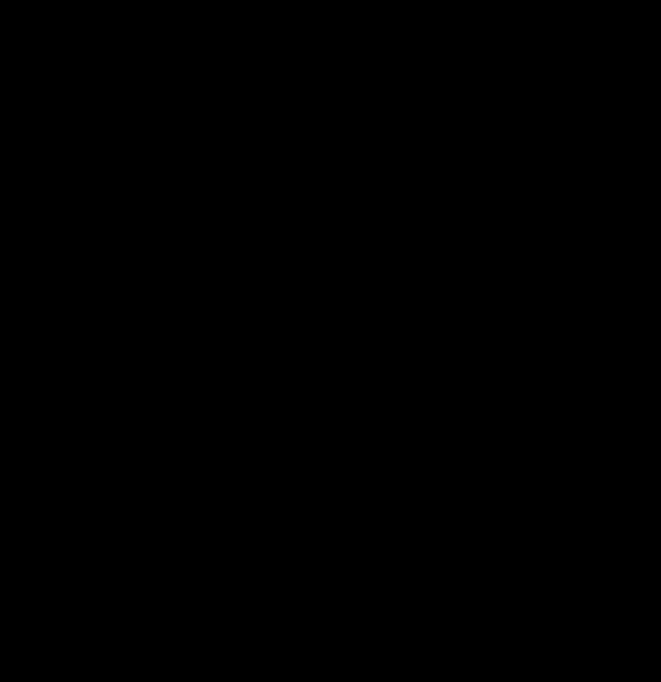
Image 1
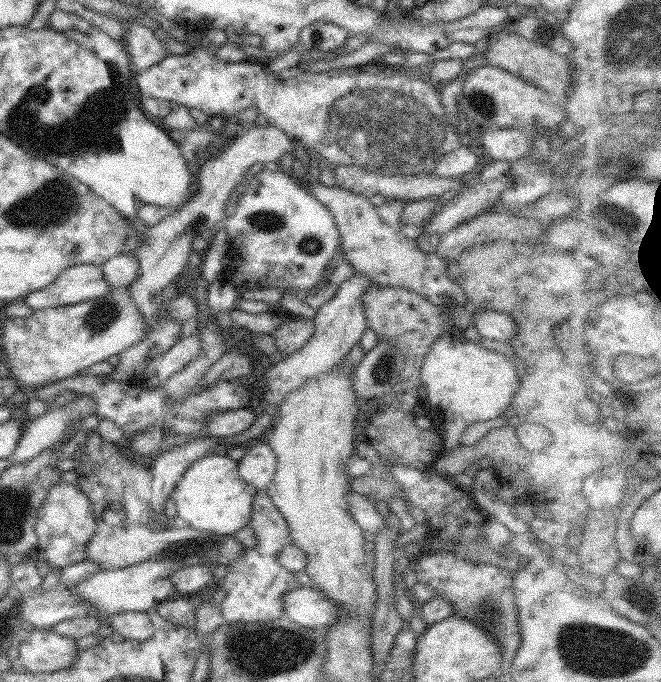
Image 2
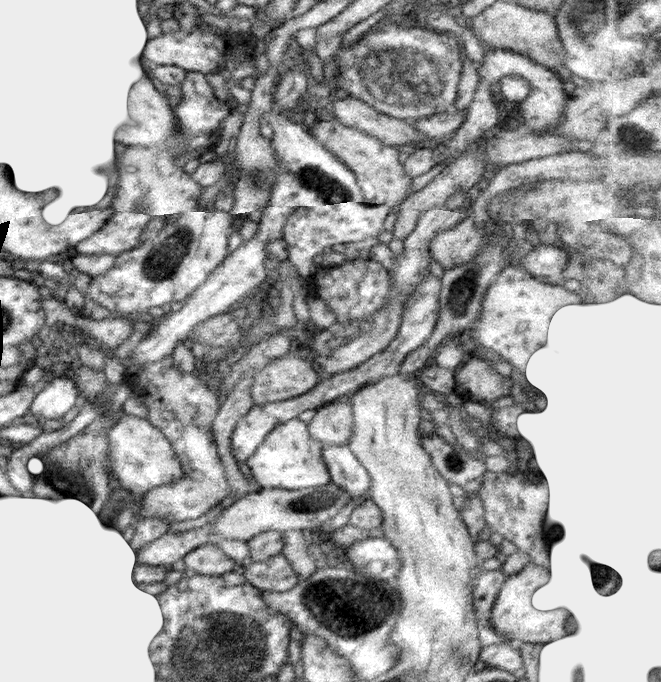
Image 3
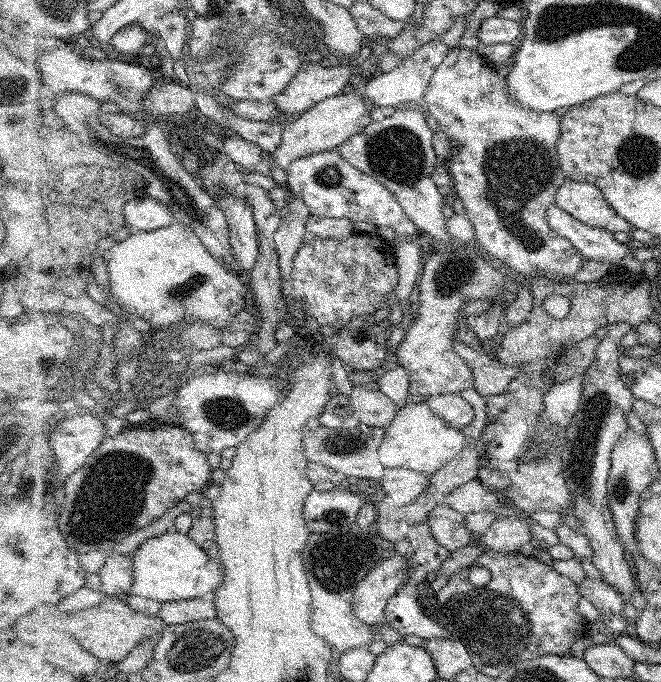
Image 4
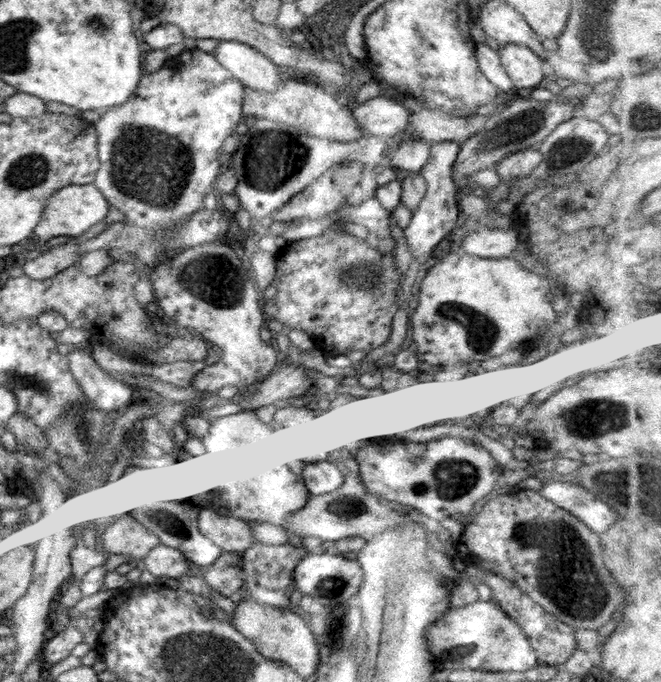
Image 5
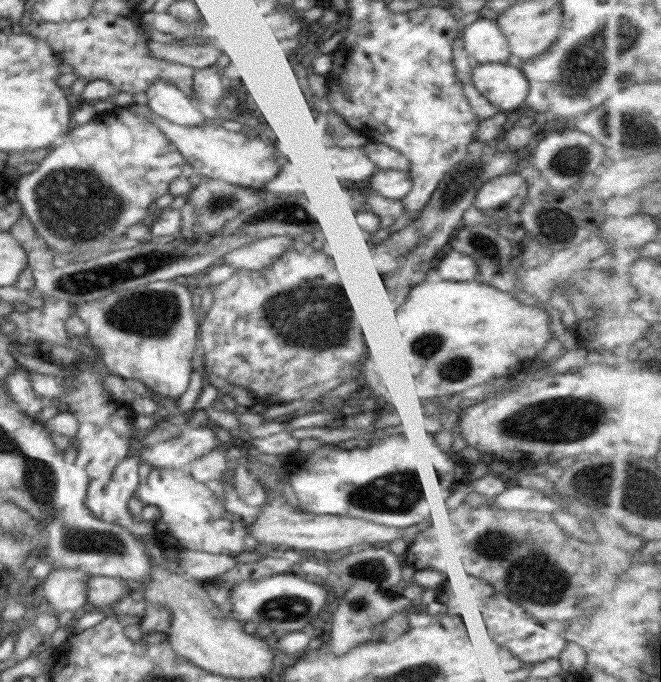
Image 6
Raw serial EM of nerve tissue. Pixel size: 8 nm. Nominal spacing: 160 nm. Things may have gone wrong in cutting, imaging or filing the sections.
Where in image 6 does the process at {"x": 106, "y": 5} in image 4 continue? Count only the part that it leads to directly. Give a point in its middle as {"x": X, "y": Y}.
{"x": 532, "y": 27}

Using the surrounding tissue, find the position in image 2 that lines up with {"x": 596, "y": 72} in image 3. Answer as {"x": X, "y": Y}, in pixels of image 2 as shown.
{"x": 577, "y": 138}

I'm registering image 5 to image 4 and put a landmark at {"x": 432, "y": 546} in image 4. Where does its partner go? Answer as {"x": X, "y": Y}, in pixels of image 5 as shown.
{"x": 257, "y": 588}

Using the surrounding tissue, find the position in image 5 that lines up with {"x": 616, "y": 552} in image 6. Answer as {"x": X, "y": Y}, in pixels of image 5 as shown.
{"x": 643, "y": 563}

